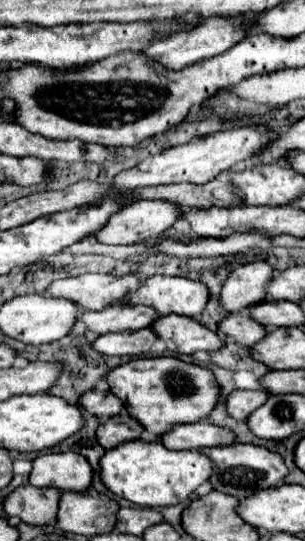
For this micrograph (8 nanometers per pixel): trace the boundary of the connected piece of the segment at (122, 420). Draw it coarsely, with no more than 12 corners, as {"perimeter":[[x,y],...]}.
{"perimeter":[[126,410],[98,426],[104,450],[138,440],[144,428]]}

